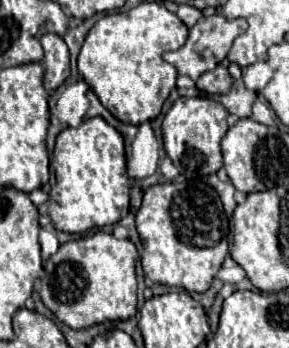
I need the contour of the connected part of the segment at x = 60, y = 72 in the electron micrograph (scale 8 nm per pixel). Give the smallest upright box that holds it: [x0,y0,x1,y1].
[42,34,70,92]

